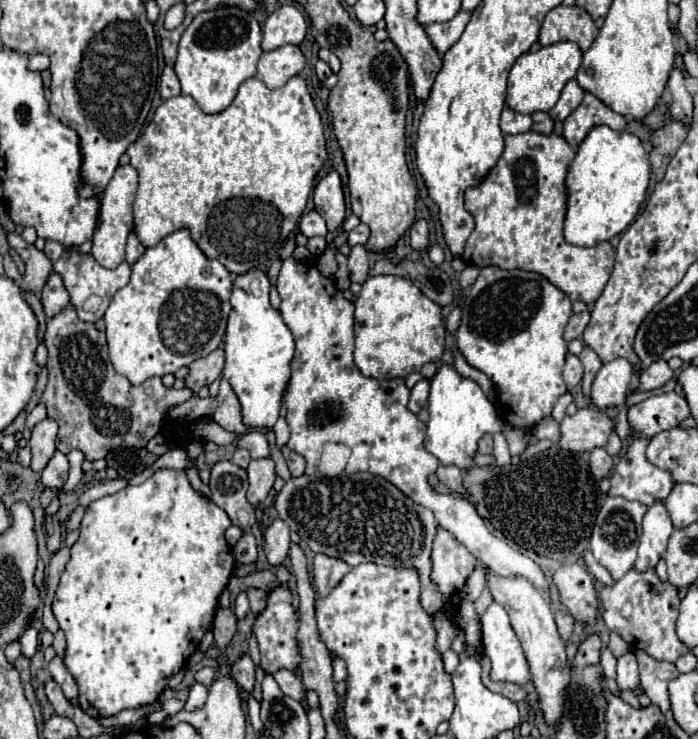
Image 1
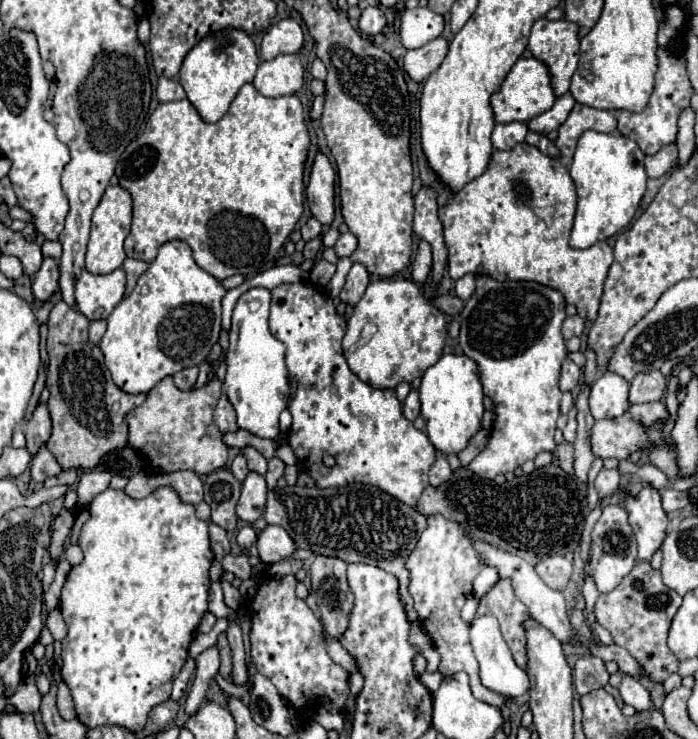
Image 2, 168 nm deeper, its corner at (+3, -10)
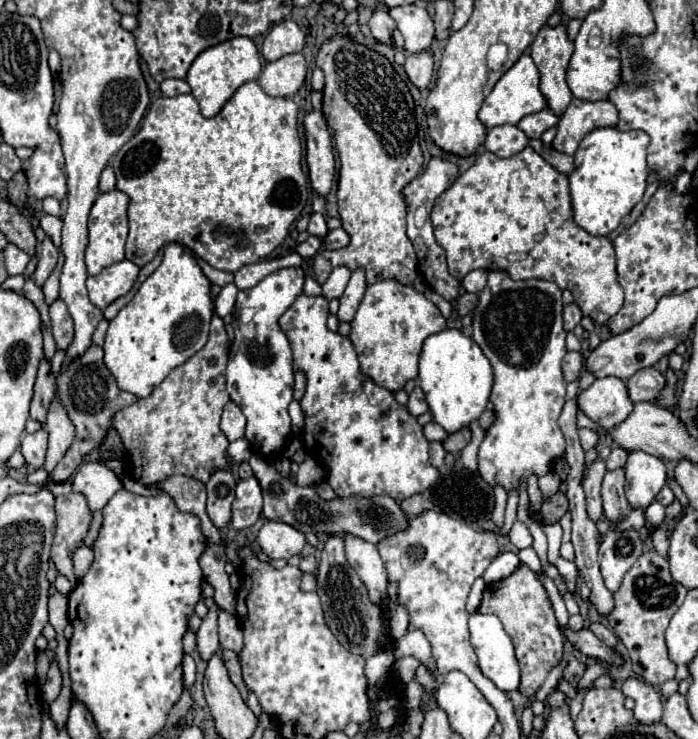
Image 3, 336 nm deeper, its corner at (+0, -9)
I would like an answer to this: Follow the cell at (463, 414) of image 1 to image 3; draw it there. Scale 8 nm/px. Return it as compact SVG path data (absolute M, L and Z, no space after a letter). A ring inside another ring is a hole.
M445 329L425 339L419 359L419 381L433 421L451 435L469 427L485 411L493 385L493 371L489 359L473 339L465 337L459 329Z

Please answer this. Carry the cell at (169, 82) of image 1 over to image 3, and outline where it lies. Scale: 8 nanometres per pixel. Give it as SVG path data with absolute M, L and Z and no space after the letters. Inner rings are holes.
M165 79L161 83L161 91L165 97L175 97L175 95L181 95L181 93L189 93L189 85L183 81L183 79Z

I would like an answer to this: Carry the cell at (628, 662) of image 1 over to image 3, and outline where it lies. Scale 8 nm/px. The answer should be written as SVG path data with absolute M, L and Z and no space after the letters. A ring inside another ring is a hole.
M627 679L621 687L625 697L635 699L635 719L639 723L657 723L663 715L663 701L661 695L655 691L653 685L641 679Z

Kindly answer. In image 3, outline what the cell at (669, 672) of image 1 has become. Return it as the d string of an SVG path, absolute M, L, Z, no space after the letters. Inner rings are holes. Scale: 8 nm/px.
M593 623L593 625L589 625L589 629L609 647L609 649L615 649L615 645L617 645L617 637L613 635L613 631L611 629L607 629L605 625L601 625L601 623Z

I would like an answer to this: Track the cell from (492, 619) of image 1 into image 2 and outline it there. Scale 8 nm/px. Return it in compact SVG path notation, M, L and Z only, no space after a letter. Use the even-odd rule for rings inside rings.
M476 616L472 622L470 622L470 642L472 642L472 648L474 648L474 654L478 658L478 664L480 664L480 678L482 678L482 684L506 698L516 698L516 696L522 696L528 692L530 684L528 684L528 676L526 672L514 662L512 658L512 652L508 648L508 644L504 642L502 634L500 634L500 626L498 626L498 620L494 616Z

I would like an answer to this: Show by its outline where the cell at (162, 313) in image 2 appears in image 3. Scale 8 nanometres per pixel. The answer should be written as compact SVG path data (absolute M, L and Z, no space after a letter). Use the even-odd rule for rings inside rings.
M169 243L163 249L163 261L151 273L145 283L135 293L133 301L127 303L115 319L111 319L105 335L105 365L117 379L117 385L123 391L133 393L135 397L147 397L151 391L173 371L183 365L189 357L201 351L209 339L209 323L215 313L215 299L211 295L211 281L201 271L197 259L185 251L179 243Z

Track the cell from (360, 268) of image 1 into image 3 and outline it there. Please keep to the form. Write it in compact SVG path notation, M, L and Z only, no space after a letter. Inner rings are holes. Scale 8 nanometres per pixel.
M355 269L351 273L351 279L349 279L343 295L341 295L341 305L339 305L339 311L337 311L339 321L351 321L353 319L359 303L363 301L365 289L367 289L365 271L363 269Z

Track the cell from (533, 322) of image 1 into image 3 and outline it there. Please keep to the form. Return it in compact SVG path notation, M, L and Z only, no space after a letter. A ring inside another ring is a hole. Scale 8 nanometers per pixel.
M489 271L485 289L479 293L479 303L473 311L473 341L491 361L495 381L491 403L495 405L495 423L487 429L479 447L479 473L491 485L503 485L507 491L517 487L521 477L531 473L543 475L553 467L553 459L565 453L565 439L557 425L557 417L565 405L565 379L561 363L565 349L562 291L553 281L527 279L513 281L505 271Z

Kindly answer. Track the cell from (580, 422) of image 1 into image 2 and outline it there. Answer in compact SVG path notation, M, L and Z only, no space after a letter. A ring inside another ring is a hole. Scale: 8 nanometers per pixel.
M630 412L614 420L598 420L592 430L592 450L600 458L624 460L636 450L650 448L648 428L636 422Z

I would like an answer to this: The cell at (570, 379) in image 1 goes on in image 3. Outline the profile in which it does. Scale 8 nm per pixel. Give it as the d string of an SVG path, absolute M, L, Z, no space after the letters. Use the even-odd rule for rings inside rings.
M567 353L563 357L563 375L565 375L565 381L571 383L575 379L579 379L579 373L583 369L583 357L581 353Z

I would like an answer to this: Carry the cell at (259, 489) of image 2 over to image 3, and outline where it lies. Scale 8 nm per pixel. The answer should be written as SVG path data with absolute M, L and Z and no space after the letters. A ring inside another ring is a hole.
M255 477L243 479L237 483L237 497L233 503L233 519L231 525L235 529L245 529L251 527L263 509L263 497L261 497L261 487Z

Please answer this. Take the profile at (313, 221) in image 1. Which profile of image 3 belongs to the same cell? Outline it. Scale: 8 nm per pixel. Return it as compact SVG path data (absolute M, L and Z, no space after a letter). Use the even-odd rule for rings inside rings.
M313 213L311 217L309 217L309 227L307 227L307 231L309 231L309 235L315 235L315 237L325 237L327 235L327 225L325 225L325 219L323 219L323 215L319 215L319 213Z

